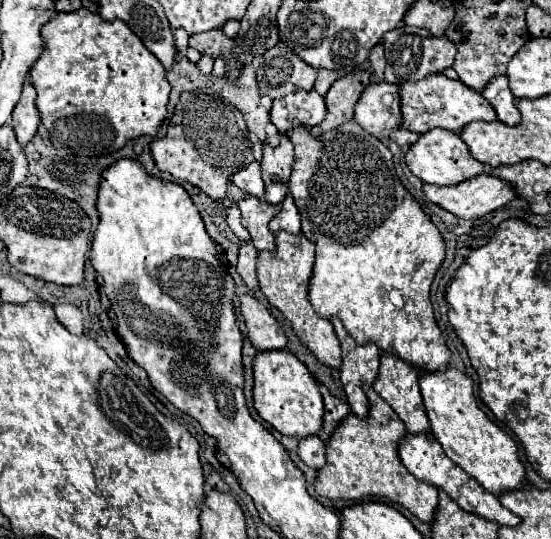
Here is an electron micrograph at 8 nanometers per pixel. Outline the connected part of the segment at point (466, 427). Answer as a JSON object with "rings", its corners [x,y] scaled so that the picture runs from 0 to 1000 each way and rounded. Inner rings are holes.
{"rings":[[[809,683],[762,698],[762,724],[780,776],[780,794],[802,824],[813,850],[824,853],[846,879],[853,879],[875,905],[907,920],[922,909],[955,902],[955,872],[940,850],[940,827],[922,801],[893,783],[882,764],[868,757],[860,738],[860,705],[828,683]]]}

